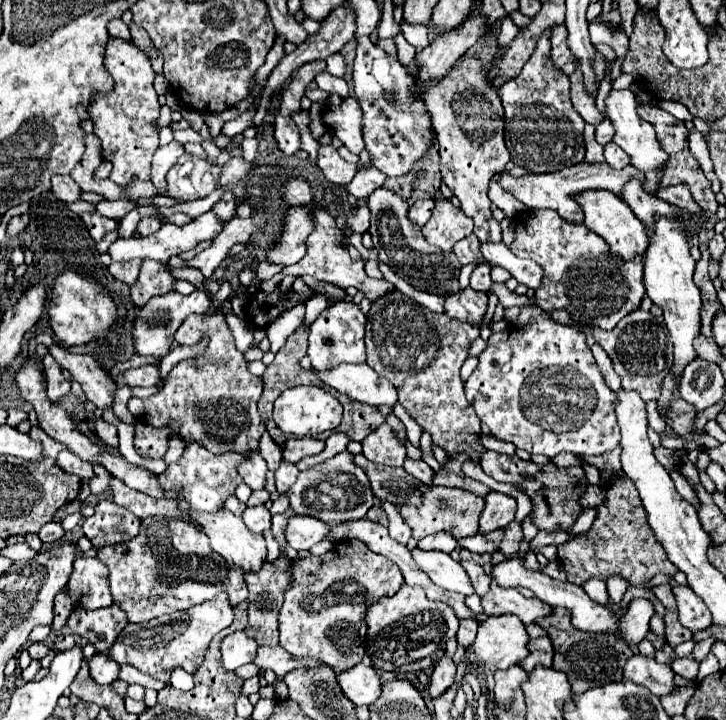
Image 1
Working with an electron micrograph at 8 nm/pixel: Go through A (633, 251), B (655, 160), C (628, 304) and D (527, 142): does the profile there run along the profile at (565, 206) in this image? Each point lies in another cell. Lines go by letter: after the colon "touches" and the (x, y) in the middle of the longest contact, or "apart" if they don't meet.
A: touches (590, 190)
B: touches (639, 170)
C: touches (557, 214)
D: touches (557, 170)

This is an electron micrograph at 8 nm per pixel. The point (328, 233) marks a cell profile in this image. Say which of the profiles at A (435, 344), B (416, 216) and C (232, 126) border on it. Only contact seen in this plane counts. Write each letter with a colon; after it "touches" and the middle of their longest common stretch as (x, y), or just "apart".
A: touches (383, 293)
B: apart
C: apart

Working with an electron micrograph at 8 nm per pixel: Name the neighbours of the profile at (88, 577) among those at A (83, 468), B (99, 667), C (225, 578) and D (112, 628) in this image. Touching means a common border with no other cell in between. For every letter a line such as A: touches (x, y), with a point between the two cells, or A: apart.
A: apart
B: apart
C: touches (107, 576)
D: touches (92, 609)

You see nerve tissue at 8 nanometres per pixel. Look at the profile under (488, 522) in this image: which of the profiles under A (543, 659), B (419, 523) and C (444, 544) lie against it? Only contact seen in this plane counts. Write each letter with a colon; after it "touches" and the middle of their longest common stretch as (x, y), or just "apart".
A: apart
B: touches (480, 514)
C: apart

